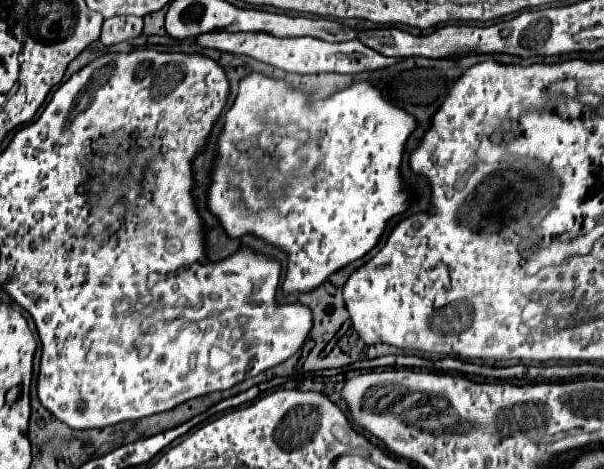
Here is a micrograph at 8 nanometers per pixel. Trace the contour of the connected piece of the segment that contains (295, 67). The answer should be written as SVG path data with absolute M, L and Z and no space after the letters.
M207 32L195 38L195 42L203 48L217 48L231 54L245 54L265 64L271 64L285 72L299 72L299 74L315 74L315 72L341 72L341 74L359 74L367 70L387 68L399 62L399 58L381 56L377 50L361 44L359 40L349 42L325 42L311 36L299 38L279 38L269 36L269 32Z

